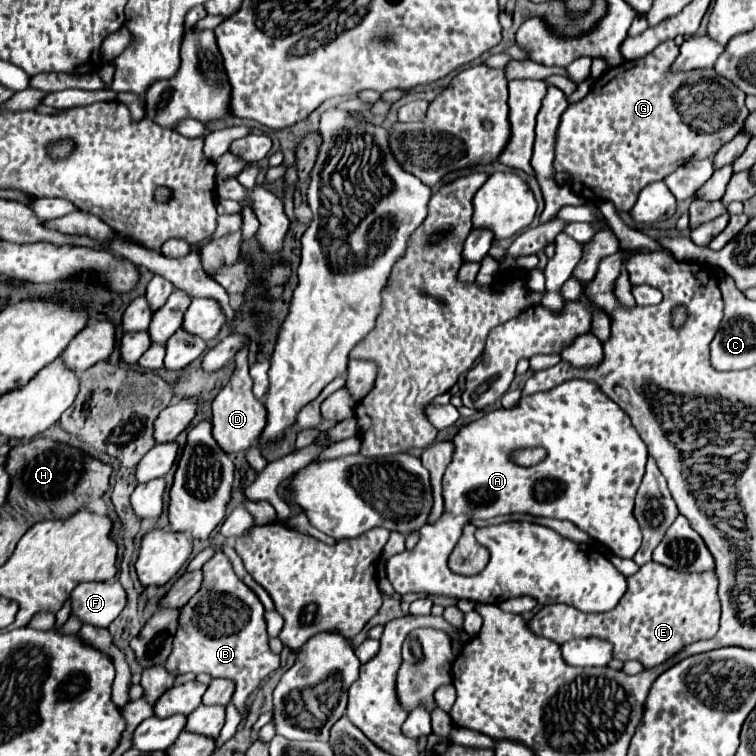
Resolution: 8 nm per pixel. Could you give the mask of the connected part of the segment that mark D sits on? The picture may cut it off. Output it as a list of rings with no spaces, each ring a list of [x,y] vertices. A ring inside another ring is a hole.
[[[248,343],[240,347],[234,357],[236,369],[228,385],[216,395],[212,403],[212,435],[224,453],[238,453],[246,451],[262,433],[266,425],[266,409],[260,399],[252,393],[252,379],[248,375]]]

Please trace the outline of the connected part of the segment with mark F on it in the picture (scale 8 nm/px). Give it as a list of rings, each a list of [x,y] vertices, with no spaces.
[[[118,581],[82,583],[70,599],[72,615],[92,627],[108,627],[126,605],[126,593]]]

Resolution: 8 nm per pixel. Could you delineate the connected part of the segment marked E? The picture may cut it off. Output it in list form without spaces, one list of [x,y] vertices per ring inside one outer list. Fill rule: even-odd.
[[[650,561],[642,565],[636,575],[628,577],[628,589],[612,611],[582,613],[568,605],[546,605],[528,621],[528,629],[558,645],[572,639],[598,637],[612,643],[614,659],[636,659],[650,669],[686,645],[716,635],[720,619],[720,599],[716,591],[718,577],[714,573],[678,573]]]

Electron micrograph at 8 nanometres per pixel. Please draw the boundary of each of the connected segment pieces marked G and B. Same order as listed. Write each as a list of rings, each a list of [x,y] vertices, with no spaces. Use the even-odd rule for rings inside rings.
[[[664,41],[654,53],[648,53],[642,59],[610,67],[594,81],[590,93],[582,101],[568,105],[558,125],[554,171],[570,175],[572,193],[584,201],[612,201],[616,211],[630,211],[642,187],[662,181],[688,161],[712,157],[724,143],[742,131],[744,119],[748,117],[744,105],[746,95],[732,81],[714,73],[714,69],[668,73],[676,55],[678,45],[674,41]]]
[[[216,551],[214,557],[204,563],[202,575],[204,583],[200,591],[180,609],[180,625],[174,637],[174,649],[166,661],[166,669],[172,675],[192,671],[196,675],[208,673],[212,679],[232,679],[236,683],[232,703],[238,713],[246,717],[248,697],[280,665],[278,655],[274,655],[268,647],[264,619],[266,611],[260,599],[234,575],[232,565],[222,551]]]

